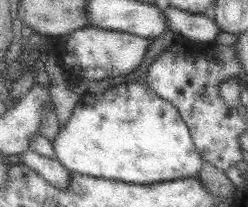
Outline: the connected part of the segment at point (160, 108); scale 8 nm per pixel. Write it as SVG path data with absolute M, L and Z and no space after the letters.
M142 79L129 84L120 83L119 85L106 89L102 94L100 93L97 96L90 96L88 92L81 91L81 93L79 93L79 98L80 101L78 102L78 105L74 105L69 118L62 124L59 131L56 133L56 136L50 141L52 149L54 149L55 160L61 166L64 166L64 169L70 172L70 174L78 173L84 176L92 176L92 178L104 178L107 180L122 181L128 184L145 185L184 178L199 179L203 161L200 159L200 156L192 143L188 127L184 124L184 121L181 119L176 108L167 100L162 100L162 98L156 96L149 88L146 88Z

